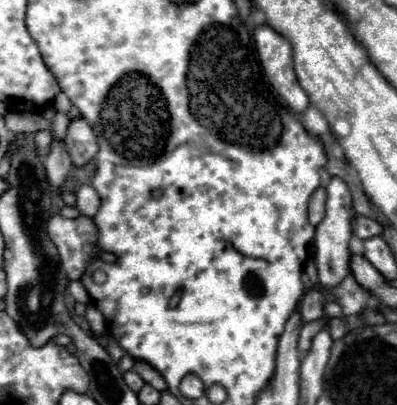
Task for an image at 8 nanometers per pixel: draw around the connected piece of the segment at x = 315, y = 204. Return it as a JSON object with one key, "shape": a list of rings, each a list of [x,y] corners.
{"shape":[[[318,186],[310,198],[310,204],[308,204],[308,218],[310,218],[310,224],[316,226],[322,222],[324,214],[326,214],[326,188],[324,186]]]}

